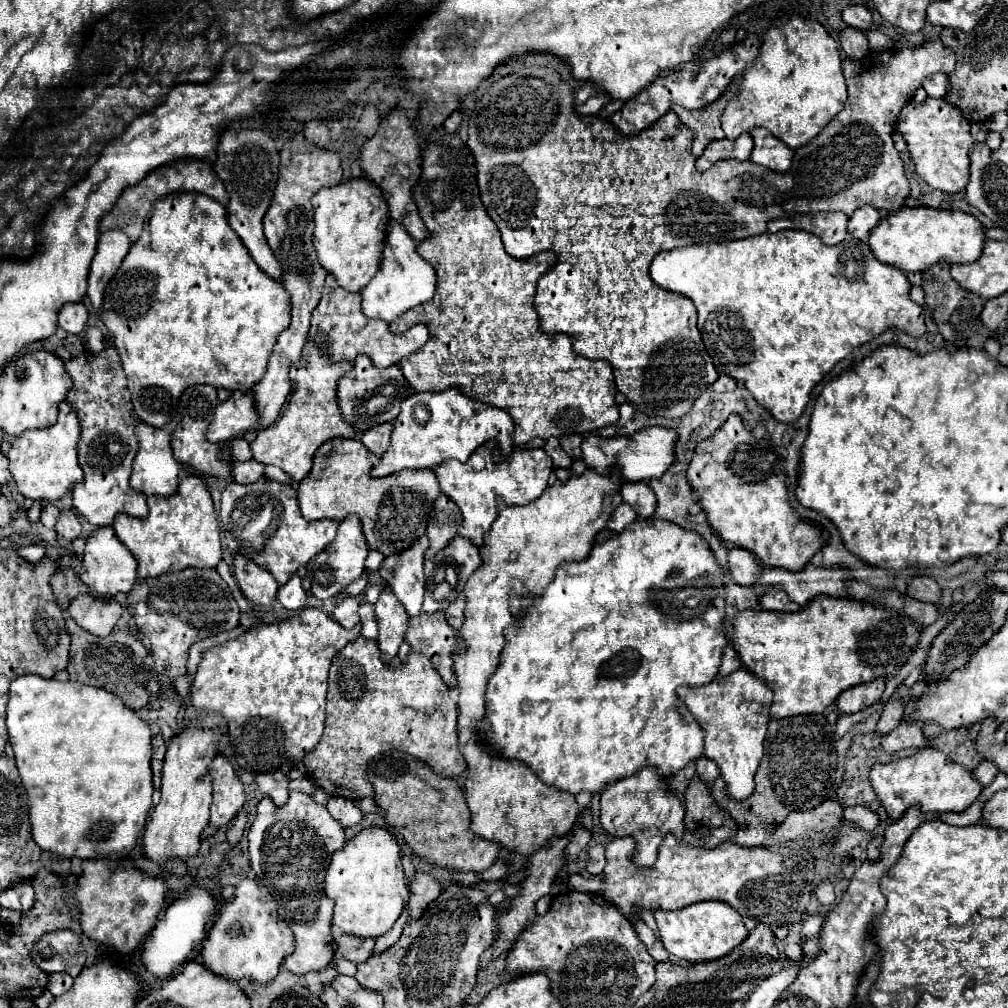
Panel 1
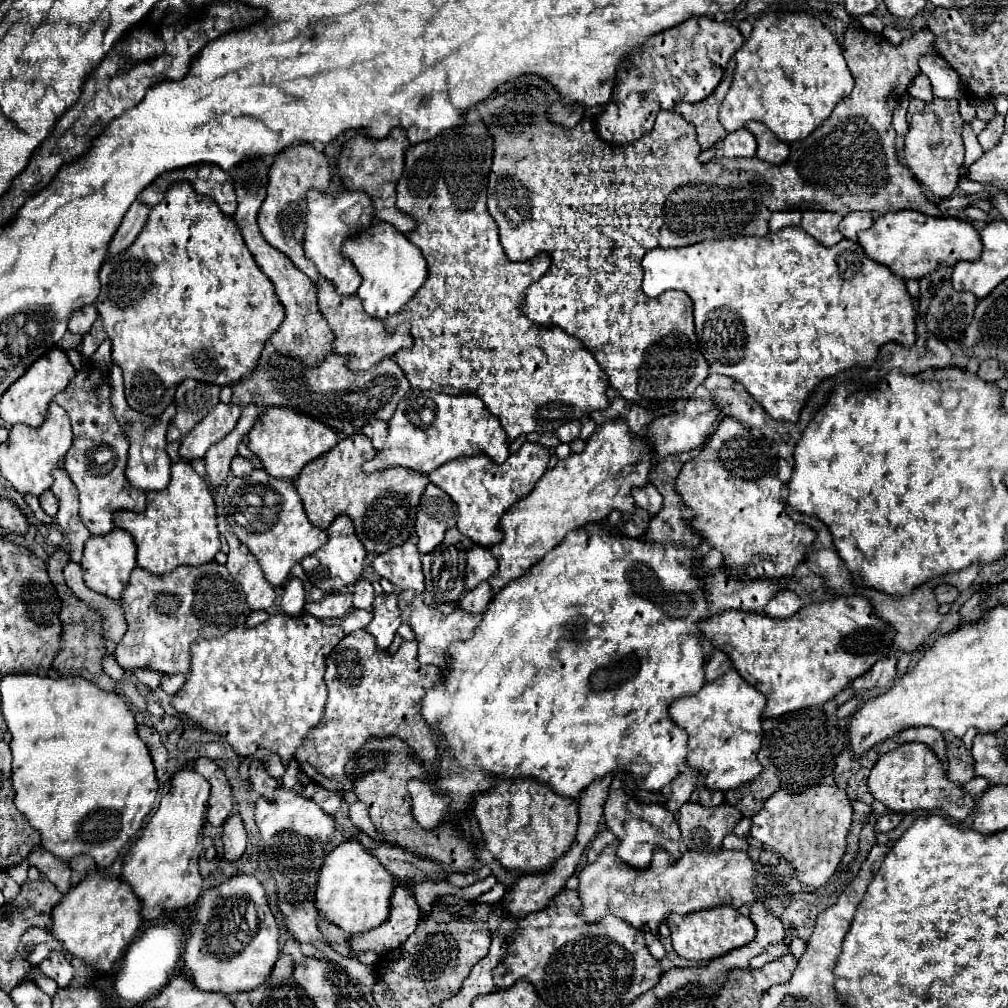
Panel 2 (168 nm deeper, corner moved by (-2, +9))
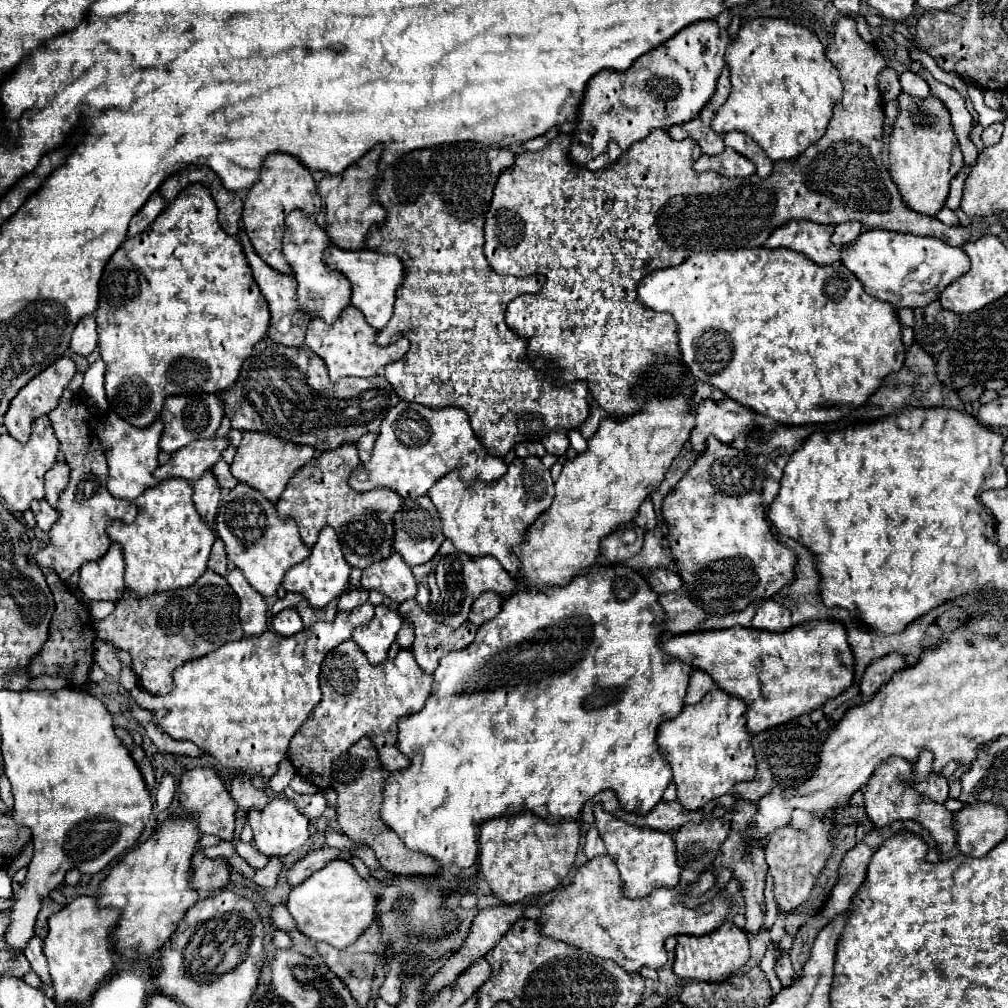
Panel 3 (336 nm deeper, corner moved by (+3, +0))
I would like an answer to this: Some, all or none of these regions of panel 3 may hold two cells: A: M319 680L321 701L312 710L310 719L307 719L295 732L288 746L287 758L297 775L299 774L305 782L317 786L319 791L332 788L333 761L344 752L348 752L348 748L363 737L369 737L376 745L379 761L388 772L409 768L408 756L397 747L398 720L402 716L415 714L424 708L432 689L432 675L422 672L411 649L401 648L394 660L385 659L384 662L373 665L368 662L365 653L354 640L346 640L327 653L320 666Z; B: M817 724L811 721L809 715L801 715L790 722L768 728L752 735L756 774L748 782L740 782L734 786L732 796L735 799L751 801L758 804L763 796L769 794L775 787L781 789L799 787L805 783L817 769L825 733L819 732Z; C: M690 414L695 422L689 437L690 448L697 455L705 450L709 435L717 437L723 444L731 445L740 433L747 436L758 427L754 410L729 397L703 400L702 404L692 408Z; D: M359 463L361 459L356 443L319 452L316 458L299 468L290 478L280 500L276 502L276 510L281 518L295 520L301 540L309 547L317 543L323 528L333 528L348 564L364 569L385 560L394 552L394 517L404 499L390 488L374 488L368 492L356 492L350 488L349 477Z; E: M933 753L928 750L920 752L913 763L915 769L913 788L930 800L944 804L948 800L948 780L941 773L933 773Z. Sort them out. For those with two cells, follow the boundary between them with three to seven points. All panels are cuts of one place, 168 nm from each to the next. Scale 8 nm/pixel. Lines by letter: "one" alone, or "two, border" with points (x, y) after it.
A: one
B: one
C: one
D: one
E: one

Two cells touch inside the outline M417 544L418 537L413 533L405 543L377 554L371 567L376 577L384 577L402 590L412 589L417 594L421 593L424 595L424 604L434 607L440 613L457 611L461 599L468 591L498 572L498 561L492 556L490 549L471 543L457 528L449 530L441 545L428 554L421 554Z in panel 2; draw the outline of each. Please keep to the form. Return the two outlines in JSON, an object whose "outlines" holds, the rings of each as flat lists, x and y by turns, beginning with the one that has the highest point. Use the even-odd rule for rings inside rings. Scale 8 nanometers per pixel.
{"outlines":[[[449,530,440,546,428,554,421,554,423,575,425,578,424,604,437,611,450,614,460,608,460,601,468,591,476,588,481,581,488,580,498,572,498,561,488,547,471,543,470,539,458,532]],[[413,533,405,543,377,554,371,564,376,577,384,577,402,590,412,589,417,594,423,593,425,578,417,544,418,537]]]}

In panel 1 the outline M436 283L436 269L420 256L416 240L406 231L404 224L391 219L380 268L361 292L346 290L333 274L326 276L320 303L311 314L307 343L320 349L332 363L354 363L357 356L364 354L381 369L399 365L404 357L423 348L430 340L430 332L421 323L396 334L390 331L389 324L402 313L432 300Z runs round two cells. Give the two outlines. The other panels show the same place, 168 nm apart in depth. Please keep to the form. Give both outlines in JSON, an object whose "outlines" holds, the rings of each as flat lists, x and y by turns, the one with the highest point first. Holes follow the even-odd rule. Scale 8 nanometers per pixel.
{"outlines":[[[391,219,380,268,361,291,362,312,390,324,402,313,432,300,436,283,436,269,420,256,416,240,406,231,404,224]],[[326,276,324,291,320,303,311,314,311,325,307,332,307,343,315,345,323,356,332,363,348,361,354,363,359,355,367,355,376,367,384,369,399,362,409,354,423,348,430,340,430,332,424,324,415,324,404,333,390,331,389,324,384,320,370,318,362,312,361,292,350,292,339,284,336,276]]]}

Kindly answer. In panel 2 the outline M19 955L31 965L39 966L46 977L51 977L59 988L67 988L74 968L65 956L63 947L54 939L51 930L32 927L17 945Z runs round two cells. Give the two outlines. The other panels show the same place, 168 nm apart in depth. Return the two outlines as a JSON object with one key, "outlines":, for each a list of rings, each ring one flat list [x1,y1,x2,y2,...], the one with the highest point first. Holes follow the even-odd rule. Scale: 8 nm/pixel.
{"outlines":[[[32,927,22,935,17,950,19,955,33,966,39,966,40,962,48,959,53,950,65,953,63,947,54,939,51,930,39,927]],[[51,951,49,958,40,962,39,967,46,977,54,979,59,988,67,988,68,983,72,980,74,968,65,953]]]}

